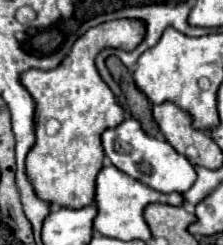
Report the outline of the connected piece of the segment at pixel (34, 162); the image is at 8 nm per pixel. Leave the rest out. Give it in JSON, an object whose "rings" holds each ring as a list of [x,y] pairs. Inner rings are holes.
{"rings":[[[140,20],[104,22],[80,36],[56,68],[32,68],[20,74],[20,84],[30,92],[36,104],[36,142],[26,156],[26,176],[40,200],[62,208],[84,208],[94,202],[94,180],[104,160],[100,136],[104,130],[114,128],[124,120],[124,112],[116,104],[112,90],[100,78],[94,58],[104,48],[134,50],[142,38],[144,24]],[[50,118],[56,118],[62,126],[54,136],[46,134],[46,122]]]}

